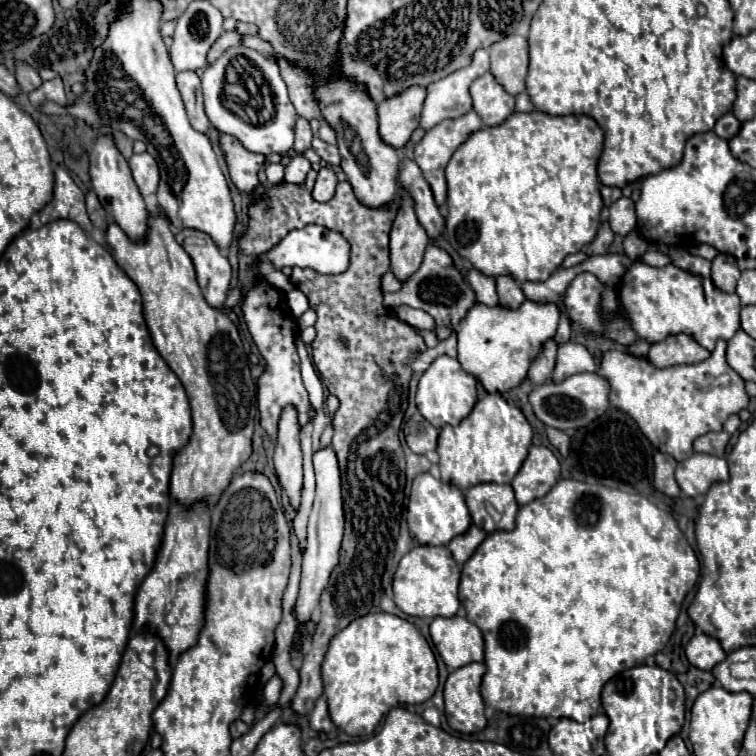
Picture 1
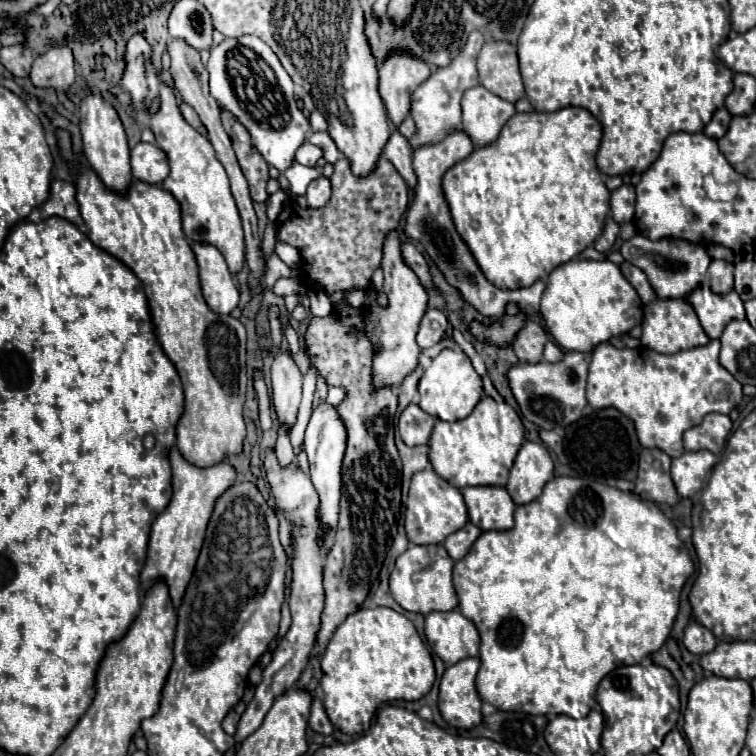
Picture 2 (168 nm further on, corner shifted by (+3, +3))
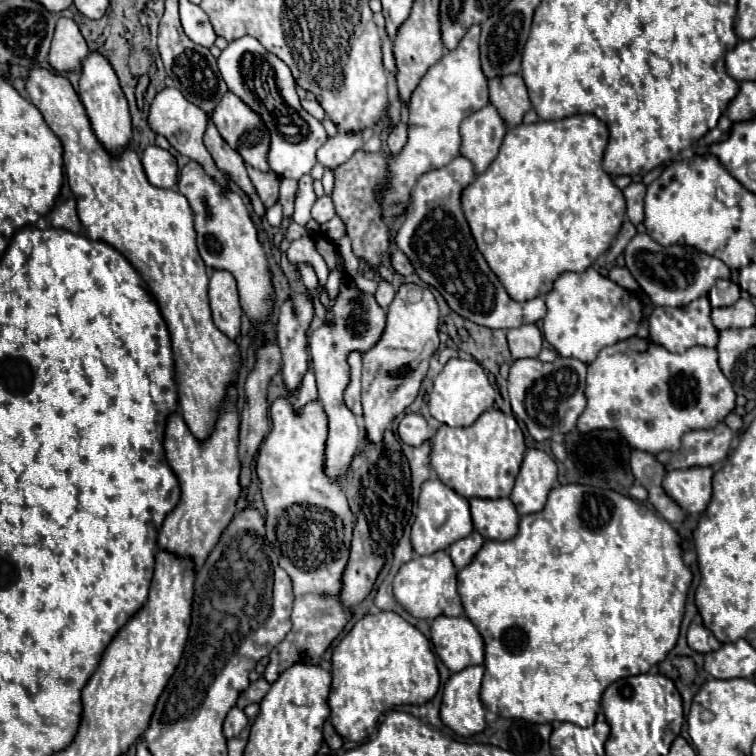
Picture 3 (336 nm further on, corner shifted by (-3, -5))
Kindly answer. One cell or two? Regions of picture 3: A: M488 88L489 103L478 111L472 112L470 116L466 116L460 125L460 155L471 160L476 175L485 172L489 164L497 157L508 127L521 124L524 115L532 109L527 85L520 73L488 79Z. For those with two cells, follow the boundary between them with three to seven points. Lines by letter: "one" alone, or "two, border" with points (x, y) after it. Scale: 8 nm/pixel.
A: two, border (490, 101), (499, 114), (507, 127)

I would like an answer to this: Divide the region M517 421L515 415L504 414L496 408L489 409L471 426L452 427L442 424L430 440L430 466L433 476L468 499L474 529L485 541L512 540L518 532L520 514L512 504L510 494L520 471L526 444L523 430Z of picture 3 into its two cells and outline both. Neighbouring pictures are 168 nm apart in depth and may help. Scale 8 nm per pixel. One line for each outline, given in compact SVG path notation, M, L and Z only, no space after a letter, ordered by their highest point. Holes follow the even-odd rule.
M494 408L483 412L471 426L442 424L430 440L433 476L467 499L510 497L526 451L524 433L517 421L515 415Z
M510 497L470 498L471 519L476 532L486 540L512 540L518 532L520 514Z

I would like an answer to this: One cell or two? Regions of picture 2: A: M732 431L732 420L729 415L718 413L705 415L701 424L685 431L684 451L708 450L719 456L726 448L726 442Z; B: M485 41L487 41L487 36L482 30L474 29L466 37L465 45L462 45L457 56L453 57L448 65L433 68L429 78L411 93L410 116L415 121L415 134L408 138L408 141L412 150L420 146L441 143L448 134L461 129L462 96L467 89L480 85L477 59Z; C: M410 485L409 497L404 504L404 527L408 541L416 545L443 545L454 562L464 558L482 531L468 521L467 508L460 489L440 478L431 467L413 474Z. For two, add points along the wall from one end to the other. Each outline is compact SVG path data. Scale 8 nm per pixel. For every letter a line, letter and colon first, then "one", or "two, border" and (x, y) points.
A: one
B: one
C: two, border (467, 520), (460, 528), (453, 531), (442, 544)

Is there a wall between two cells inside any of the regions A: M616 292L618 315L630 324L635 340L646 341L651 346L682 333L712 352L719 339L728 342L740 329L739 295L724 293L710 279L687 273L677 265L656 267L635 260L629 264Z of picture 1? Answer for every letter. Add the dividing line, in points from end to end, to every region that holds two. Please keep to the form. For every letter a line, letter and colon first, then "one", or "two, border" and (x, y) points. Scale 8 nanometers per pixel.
A: one

